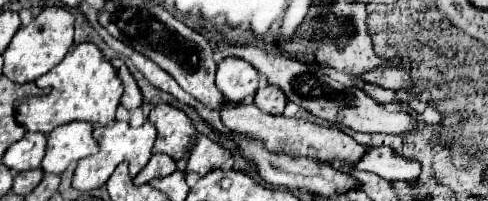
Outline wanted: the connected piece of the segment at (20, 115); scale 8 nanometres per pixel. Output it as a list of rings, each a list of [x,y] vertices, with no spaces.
[[[80,44],[68,52],[68,56],[52,68],[52,72],[40,76],[36,80],[38,88],[48,90],[38,98],[20,98],[16,102],[16,120],[28,132],[50,134],[54,128],[82,120],[92,126],[108,126],[114,122],[114,112],[120,104],[122,82],[114,72],[112,64],[102,56],[102,52],[94,44]]]

